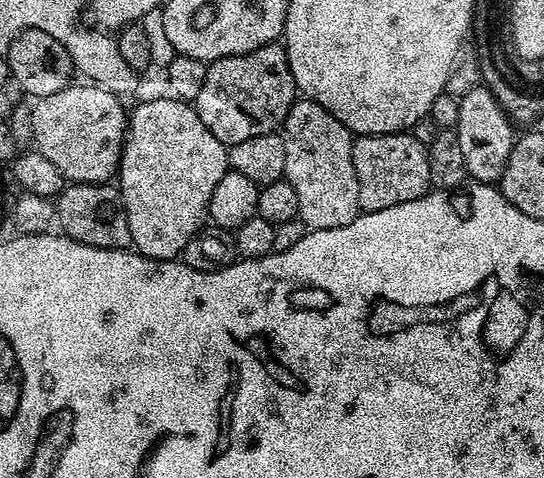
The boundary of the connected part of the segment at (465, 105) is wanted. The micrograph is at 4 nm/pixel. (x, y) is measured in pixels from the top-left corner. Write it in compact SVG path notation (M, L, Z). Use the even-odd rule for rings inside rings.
M478 84L466 93L459 95L460 107L455 124L458 145L462 147L462 156L466 159L468 178L476 184L496 184L506 172L510 152L514 145L512 138L513 123L498 104L498 100L489 92L487 86Z

